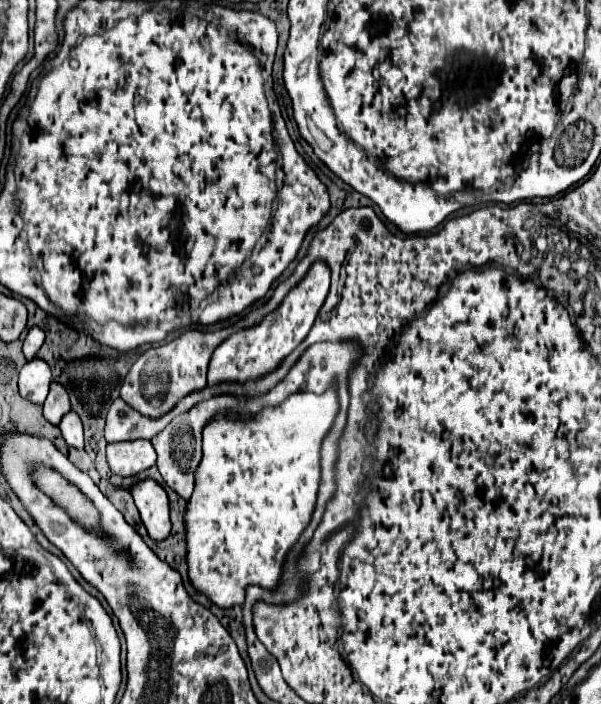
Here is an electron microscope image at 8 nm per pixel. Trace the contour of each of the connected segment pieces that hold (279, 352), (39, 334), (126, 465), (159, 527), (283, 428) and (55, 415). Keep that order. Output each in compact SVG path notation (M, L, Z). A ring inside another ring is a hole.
M315 262L311 266L311 272L307 272L305 280L301 280L283 300L283 304L279 306L279 310L271 312L265 320L261 320L257 326L247 328L247 330L239 330L235 334L229 336L229 340L225 340L211 358L209 364L209 374L207 374L207 386L215 386L221 382L249 382L249 380L257 380L265 374L275 372L281 362L305 340L305 336L309 334L319 308L325 302L325 296L329 292L329 268L323 262Z
M33 326L33 328L29 330L25 342L23 342L23 354L25 354L27 360L33 360L33 358L37 356L37 350L41 348L43 340L45 340L45 332L43 332L39 326Z
M149 440L107 444L107 464L111 474L137 476L155 464L155 450Z
M143 480L131 488L131 494L149 536L153 540L165 540L171 532L167 492L155 480Z
M333 384L325 393L321 395L309 394L309 392L297 392L295 396L289 396L279 408L265 408L259 416L255 416L251 422L239 422L237 416L219 416L219 420L213 420L207 424L207 430L203 432L203 460L195 472L195 492L191 496L191 502L187 504L187 564L189 564L189 578L193 586L203 592L207 598L211 598L217 606L229 608L235 604L245 602L245 586L247 584L259 584L263 588L273 590L279 580L281 580L281 564L285 560L287 550L291 548L293 542L297 542L299 534L307 528L311 520L311 512L315 506L315 492L319 484L319 448L321 440L331 428L335 416L339 411L337 402L337 386Z
M51 382L51 390L49 390L49 396L43 404L43 414L45 418L51 422L51 424L59 424L61 418L71 410L69 406L69 396L65 392L65 388L57 382Z

